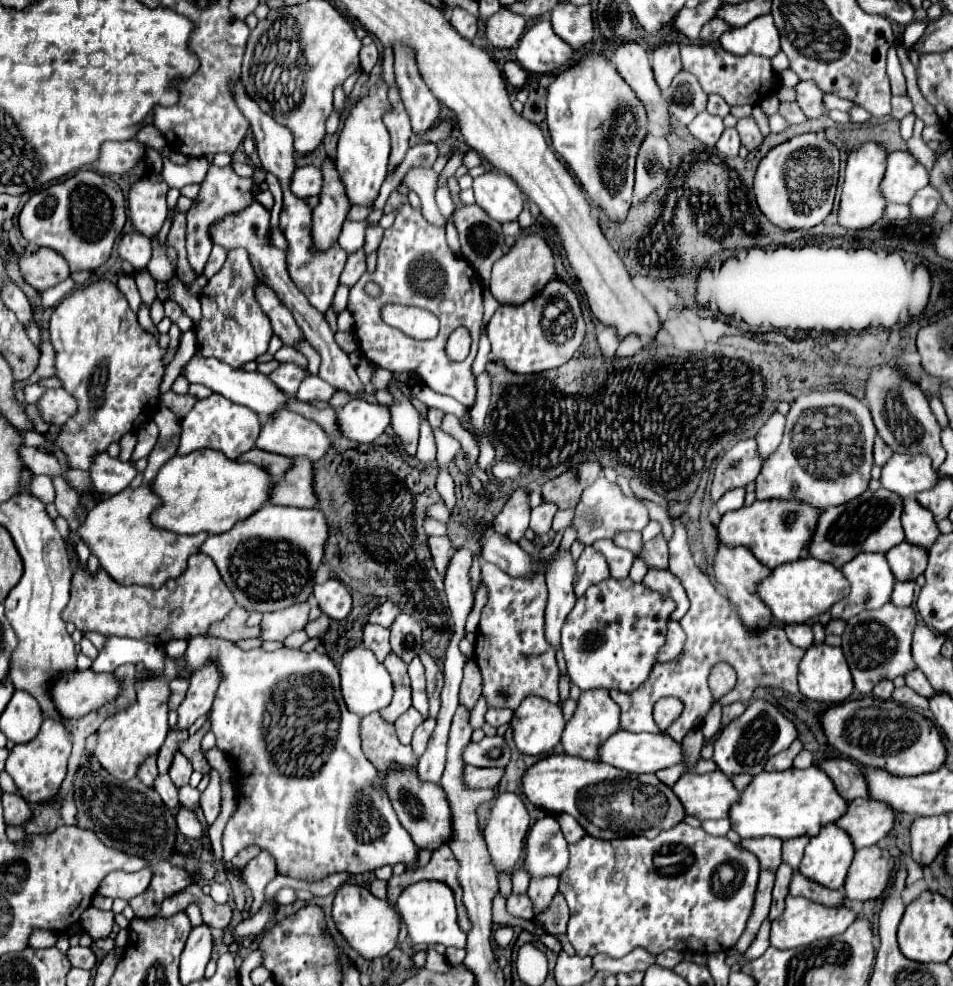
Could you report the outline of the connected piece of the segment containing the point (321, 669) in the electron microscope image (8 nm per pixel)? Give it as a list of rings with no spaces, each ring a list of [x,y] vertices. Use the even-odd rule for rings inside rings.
[[[194,637],[188,641],[188,653],[184,653],[184,661],[172,661],[166,657],[164,669],[160,673],[144,669],[140,679],[154,677],[160,681],[172,681],[182,677],[182,673],[192,675],[196,669],[202,669],[208,663],[216,663],[220,667],[220,685],[214,697],[214,711],[210,715],[210,731],[216,735],[216,747],[232,757],[236,771],[240,773],[236,775],[238,809],[230,817],[222,837],[224,863],[230,863],[232,857],[246,845],[258,845],[268,849],[276,859],[278,873],[308,881],[322,879],[324,875],[336,872],[346,872],[351,877],[366,877],[382,865],[394,867],[402,863],[406,869],[418,867],[418,847],[414,845],[408,831],[400,825],[386,793],[382,787],[378,787],[378,773],[374,765],[360,749],[360,717],[344,707],[338,669],[328,655],[318,651],[302,653],[298,649],[278,649],[272,653],[266,653],[264,649],[244,651],[232,641]],[[260,717],[264,717],[264,737],[260,737]],[[360,793],[368,797],[368,805],[372,805],[372,809],[380,813],[380,821],[384,821],[384,833],[380,833],[376,841],[360,841],[360,837],[356,837],[356,829],[352,829],[352,821],[356,821],[356,805],[360,805]]]

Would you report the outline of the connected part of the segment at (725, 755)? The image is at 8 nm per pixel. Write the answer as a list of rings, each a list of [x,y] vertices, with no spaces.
[[[752,699],[746,707],[746,711],[732,719],[718,735],[716,743],[714,743],[714,761],[718,765],[718,769],[726,775],[736,775],[736,773],[748,773],[752,777],[756,777],[758,773],[764,771],[766,761],[788,749],[790,743],[798,737],[796,725],[786,719],[770,701],[764,699]]]

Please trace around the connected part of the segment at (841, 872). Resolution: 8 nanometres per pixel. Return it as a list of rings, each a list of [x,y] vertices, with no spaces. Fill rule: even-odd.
[[[830,823],[816,837],[810,837],[798,871],[820,885],[828,885],[828,889],[842,889],[854,853],[848,833]]]

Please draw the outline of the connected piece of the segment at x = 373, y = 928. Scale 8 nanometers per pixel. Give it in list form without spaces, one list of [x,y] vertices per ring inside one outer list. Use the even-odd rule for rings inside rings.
[[[344,883],[332,903],[332,917],[338,931],[346,937],[352,949],[356,949],[364,959],[376,959],[392,951],[398,943],[402,917],[400,913],[386,901],[374,897],[368,889],[352,883]]]

